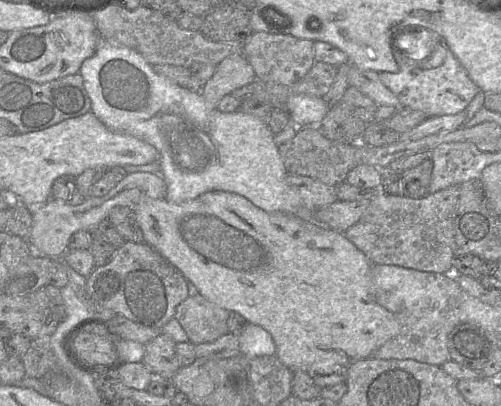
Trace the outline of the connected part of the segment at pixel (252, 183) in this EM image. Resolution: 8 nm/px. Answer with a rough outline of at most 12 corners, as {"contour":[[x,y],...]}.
{"contour":[[99,36],[91,112],[154,146],[165,199],[313,220],[258,117],[209,109]]}

